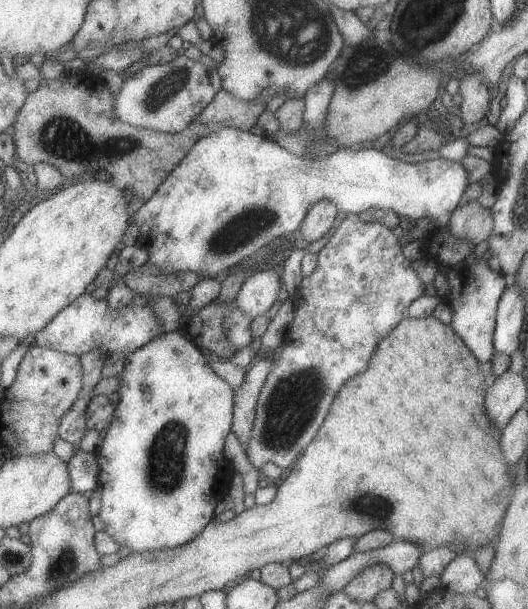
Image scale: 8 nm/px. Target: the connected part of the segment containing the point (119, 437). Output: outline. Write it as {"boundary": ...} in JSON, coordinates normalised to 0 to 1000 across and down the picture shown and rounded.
{"boundary":[[[345,544],[301,547],[282,558],[278,565],[242,581],[237,589],[239,599],[227,617],[227,632],[222,640],[231,655],[218,668],[218,680],[210,696],[205,700],[195,732],[180,741],[189,762],[188,795],[191,805],[195,805],[193,833],[186,847],[197,860],[195,870],[206,880],[212,880],[227,897],[246,900],[250,910],[271,905],[316,903],[318,900],[343,897],[381,877],[392,859],[409,847],[407,834],[411,834],[411,828],[434,810],[434,801],[439,798],[439,785],[447,772],[441,768],[441,760],[426,750],[422,731],[430,713],[439,708],[443,691],[443,635],[422,626],[400,608],[384,576],[366,565]]]}

